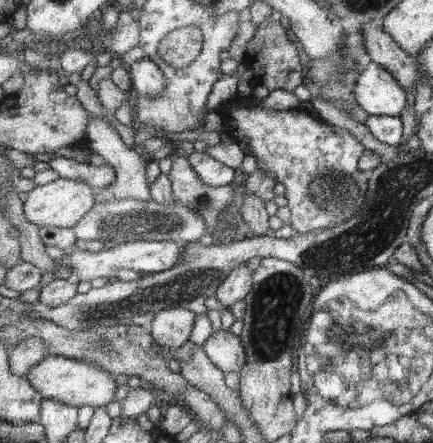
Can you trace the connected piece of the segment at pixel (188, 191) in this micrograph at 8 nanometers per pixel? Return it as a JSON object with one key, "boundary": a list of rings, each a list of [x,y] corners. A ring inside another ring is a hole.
{"boundary":[[[174,153],[170,173],[171,189],[175,202],[193,208],[214,234],[218,228],[220,212],[234,200],[234,185],[210,186],[191,167],[187,157]]]}

